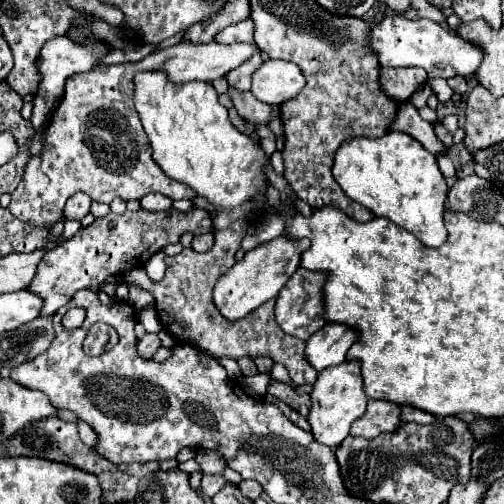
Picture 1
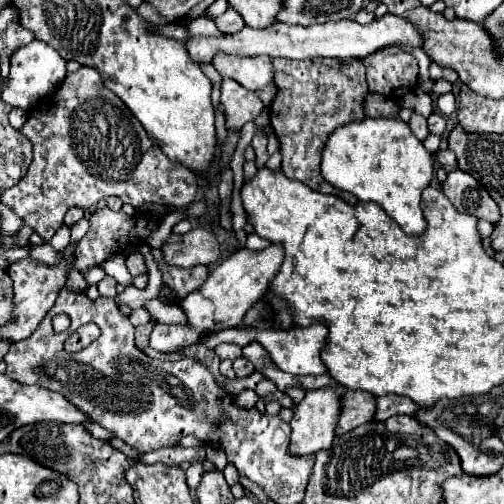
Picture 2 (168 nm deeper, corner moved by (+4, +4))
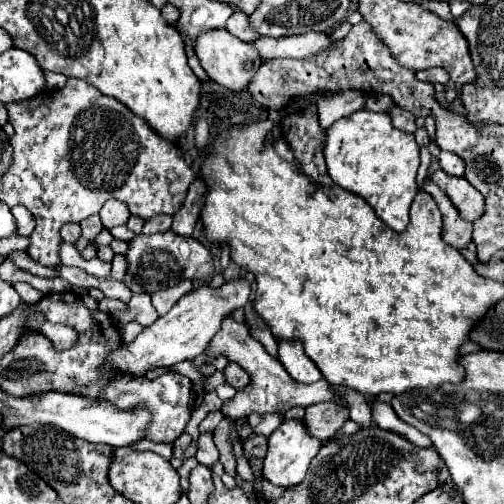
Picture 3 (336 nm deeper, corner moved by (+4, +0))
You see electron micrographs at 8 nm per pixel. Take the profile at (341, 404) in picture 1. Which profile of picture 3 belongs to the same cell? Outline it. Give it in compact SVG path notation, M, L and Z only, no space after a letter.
M286 421L282 423L268 439L268 453L264 457L264 467L262 467L262 477L276 485L276 487L284 487L284 489L292 489L296 487L306 471L308 471L308 465L312 461L312 457L318 453L320 449L320 439L316 437L310 437L306 433L306 427L302 421Z

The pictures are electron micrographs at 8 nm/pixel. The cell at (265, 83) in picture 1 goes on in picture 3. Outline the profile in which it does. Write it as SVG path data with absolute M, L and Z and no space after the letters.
M224 27L212 29L208 33L200 33L200 37L196 37L196 55L200 59L202 69L208 73L208 77L214 83L218 83L230 91L244 89L260 67L260 55L256 53L256 49L250 43L244 43L244 41L236 39L234 35L230 35Z

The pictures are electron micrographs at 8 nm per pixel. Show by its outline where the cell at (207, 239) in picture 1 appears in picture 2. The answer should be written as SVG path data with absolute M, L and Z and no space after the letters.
M192 229L184 235L170 235L162 247L164 261L176 267L210 265L218 259L218 241L214 233L204 229Z

